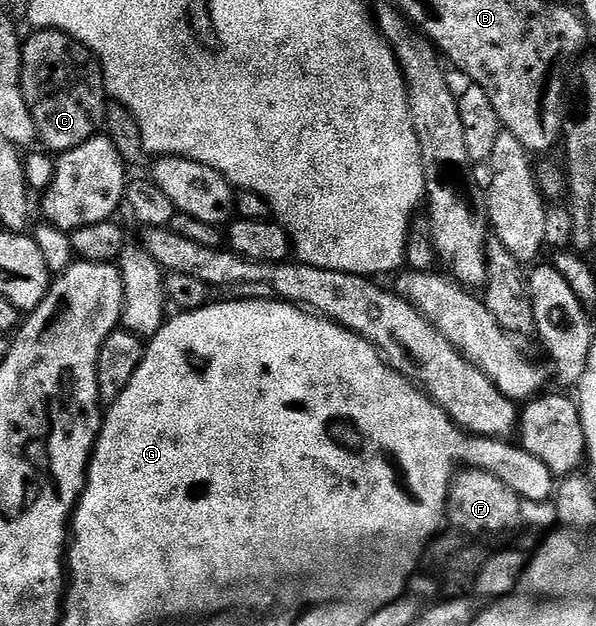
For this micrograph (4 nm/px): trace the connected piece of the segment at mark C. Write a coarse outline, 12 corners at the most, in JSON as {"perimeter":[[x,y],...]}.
{"perimeter":[[60,30],[20,52],[20,93],[45,151],[104,125],[104,73]]}

